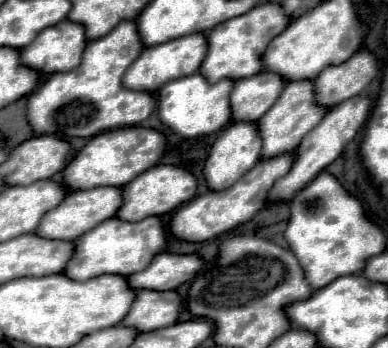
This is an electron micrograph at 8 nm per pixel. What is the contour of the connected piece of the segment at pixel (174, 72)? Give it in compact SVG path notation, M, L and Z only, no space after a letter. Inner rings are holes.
M189 34L189 38L175 38L173 42L165 42L161 46L149 46L149 50L143 50L135 64L129 66L123 84L133 90L157 92L165 82L197 72L201 58L205 58L205 34Z

